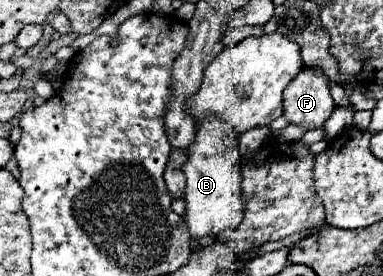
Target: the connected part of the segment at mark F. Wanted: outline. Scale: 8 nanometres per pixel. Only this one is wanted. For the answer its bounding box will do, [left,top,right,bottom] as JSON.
[284,66,334,130]

